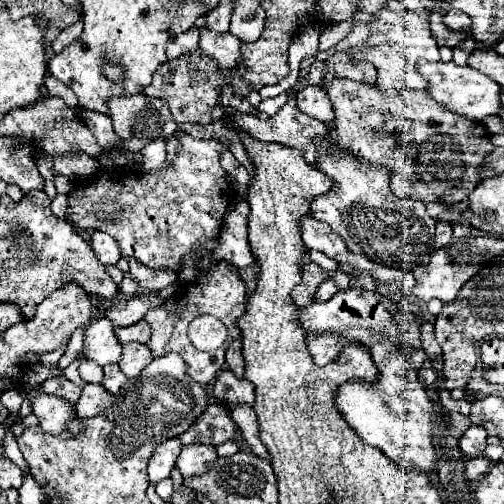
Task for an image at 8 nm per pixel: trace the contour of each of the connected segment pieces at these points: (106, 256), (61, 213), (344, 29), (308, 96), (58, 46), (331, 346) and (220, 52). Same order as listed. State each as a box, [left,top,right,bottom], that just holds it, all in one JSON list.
[[91,232,121,266],[51,194,69,220],[319,20,355,52],[295,86,333,122],[51,20,83,54],[305,332,349,366],[201,28,241,68]]

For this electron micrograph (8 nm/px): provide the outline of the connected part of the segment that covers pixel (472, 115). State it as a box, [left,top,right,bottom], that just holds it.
[417,60,501,122]

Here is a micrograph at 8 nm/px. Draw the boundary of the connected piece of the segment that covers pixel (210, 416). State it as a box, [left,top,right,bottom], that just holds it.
[179,404,235,446]

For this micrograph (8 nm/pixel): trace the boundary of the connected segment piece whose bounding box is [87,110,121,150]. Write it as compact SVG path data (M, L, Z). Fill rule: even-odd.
M87 110L87 120L91 120L89 128L95 134L97 142L101 144L101 148L109 150L109 148L117 148L121 144L121 140L113 132L113 124L111 124L111 118L107 114Z

